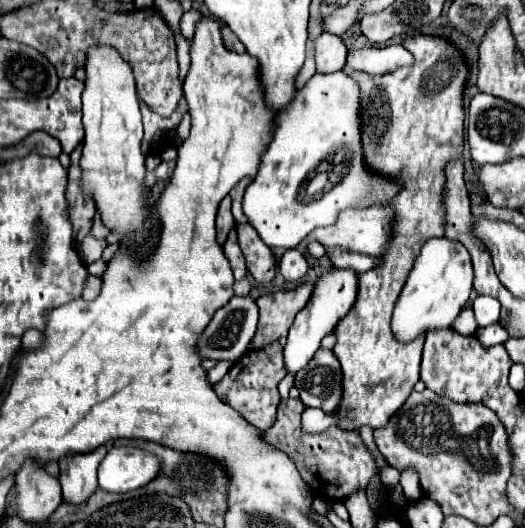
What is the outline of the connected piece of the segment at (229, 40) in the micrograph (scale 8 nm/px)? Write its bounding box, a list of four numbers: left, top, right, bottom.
[222,26,244,54]

